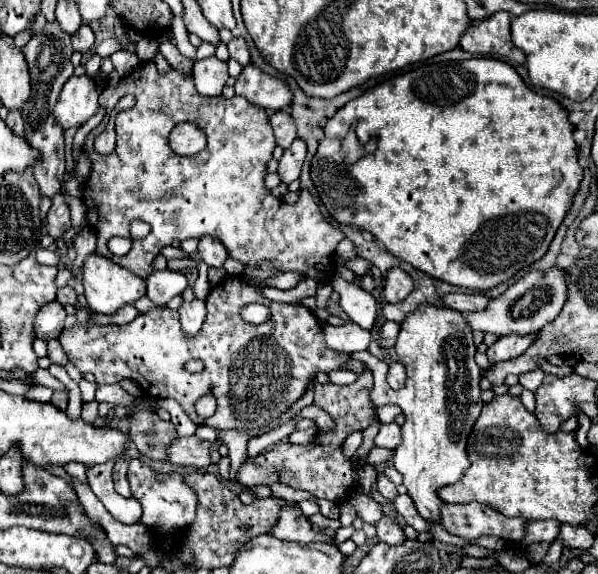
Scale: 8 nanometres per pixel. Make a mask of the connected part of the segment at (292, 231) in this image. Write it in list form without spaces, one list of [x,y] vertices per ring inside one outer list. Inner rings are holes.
[[[141,63],[137,65],[127,77],[121,79],[121,83],[111,89],[103,89],[99,95],[99,103],[107,107],[107,115],[113,111],[117,101],[121,99],[121,93],[135,95],[135,107],[117,115],[117,147],[111,155],[101,155],[93,149],[95,129],[85,139],[85,151],[89,159],[93,161],[91,175],[83,189],[83,203],[89,217],[89,225],[97,231],[97,255],[103,255],[117,265],[125,267],[127,271],[135,273],[141,279],[147,279],[153,269],[151,261],[159,255],[159,251],[165,245],[171,245],[173,239],[185,241],[185,239],[201,239],[205,235],[211,235],[219,239],[227,253],[243,263],[245,267],[259,267],[263,261],[273,263],[273,267],[279,273],[293,271],[307,277],[313,277],[321,283],[331,281],[331,275],[335,273],[335,247],[345,237],[341,229],[331,225],[319,211],[319,205],[311,197],[307,189],[299,191],[297,203],[289,205],[281,197],[275,197],[265,187],[265,175],[267,175],[267,163],[271,161],[271,153],[275,149],[275,137],[273,129],[269,125],[269,117],[265,109],[259,109],[257,105],[251,105],[243,97],[225,99],[219,97],[203,97],[197,93],[191,77],[183,77],[181,73],[169,69],[169,73],[159,75],[155,63]],[[177,123],[195,123],[201,131],[207,135],[207,147],[191,157],[181,157],[171,151],[169,147],[169,133]],[[133,219],[147,221],[151,225],[151,233],[145,239],[133,239],[131,251],[123,257],[113,255],[107,249],[107,241],[115,235],[119,237],[131,237],[129,235],[129,223]]]

